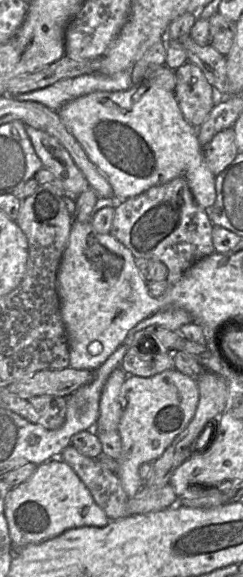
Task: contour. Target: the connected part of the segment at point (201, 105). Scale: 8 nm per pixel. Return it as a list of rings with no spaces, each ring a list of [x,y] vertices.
[[[190,62],[175,70],[175,96],[184,119],[197,130],[212,108],[213,87],[201,69]]]

